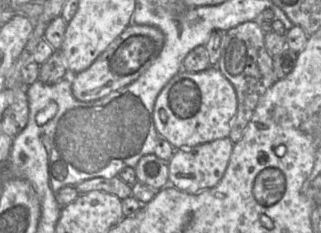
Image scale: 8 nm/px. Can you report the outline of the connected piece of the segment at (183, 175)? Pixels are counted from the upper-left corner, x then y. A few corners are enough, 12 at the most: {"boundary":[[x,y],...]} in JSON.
{"boundary":[[229,137],[176,149],[169,183],[186,193],[215,187]]}

